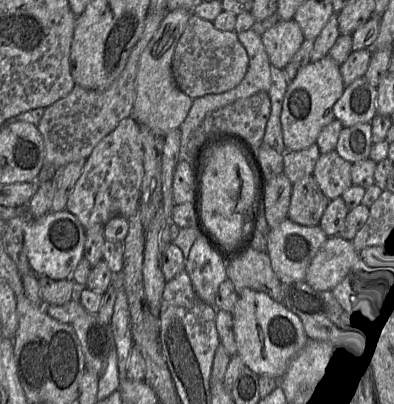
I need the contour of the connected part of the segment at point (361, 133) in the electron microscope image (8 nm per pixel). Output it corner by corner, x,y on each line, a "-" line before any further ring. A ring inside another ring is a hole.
358,123
341,130
335,151
344,160
355,163
369,158
372,145
370,123

